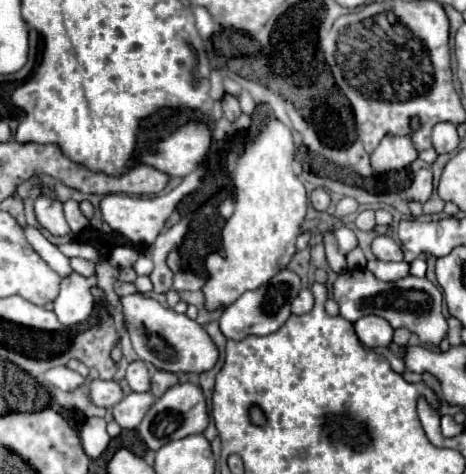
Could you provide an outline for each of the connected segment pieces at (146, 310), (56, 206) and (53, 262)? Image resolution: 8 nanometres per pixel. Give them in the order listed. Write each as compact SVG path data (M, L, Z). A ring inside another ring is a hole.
M140 293L122 297L124 317L126 317L126 331L132 339L134 351L142 361L150 361L156 369L170 371L170 373L204 373L210 371L218 363L218 347L212 337L206 333L202 325L188 319L186 315L178 315L168 307L162 307L158 301L142 297ZM168 349L174 359L168 359Z
M40 195L34 203L34 213L38 223L48 229L52 235L56 237L64 237L70 233L70 227L64 219L64 211L62 211L62 203L56 199L50 199L46 195Z
M26 225L26 227L24 227L24 235L26 235L26 241L34 247L34 251L36 251L58 275L64 277L64 275L72 273L72 269L70 269L70 265L68 265L68 257L62 255L62 253L58 251L58 247L52 245L38 229Z

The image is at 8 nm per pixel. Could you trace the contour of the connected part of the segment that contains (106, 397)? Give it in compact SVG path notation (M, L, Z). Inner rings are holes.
M94 379L94 381L88 381L88 397L94 405L98 407L114 407L124 395L122 395L122 389L116 381L100 381L100 379Z

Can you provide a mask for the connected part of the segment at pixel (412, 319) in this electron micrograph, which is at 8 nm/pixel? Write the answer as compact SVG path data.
M368 269L344 271L338 275L334 283L334 299L340 305L340 315L350 323L356 323L364 315L378 315L386 319L394 329L404 327L410 333L416 333L424 345L440 347L444 339L448 339L448 321L442 313L444 297L442 291L428 281L426 277L408 275L398 281L380 281Z

